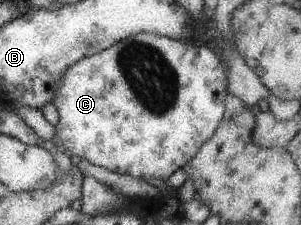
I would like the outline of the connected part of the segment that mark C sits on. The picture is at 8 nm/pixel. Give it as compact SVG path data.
M144 31L130 35L106 50L83 58L65 68L65 71L60 75L59 81L56 83L56 88L53 90L52 100L50 101L59 114L59 121L54 127L55 135L59 138L63 147L65 147L66 153L75 155L93 165L106 168L114 173L133 176L133 178L153 177L165 180L195 156L197 150L214 134L223 117L228 80L225 76L226 71L223 70L221 65L221 60L217 58L217 54L213 50L209 50L207 46L193 46L192 43L153 35Z

